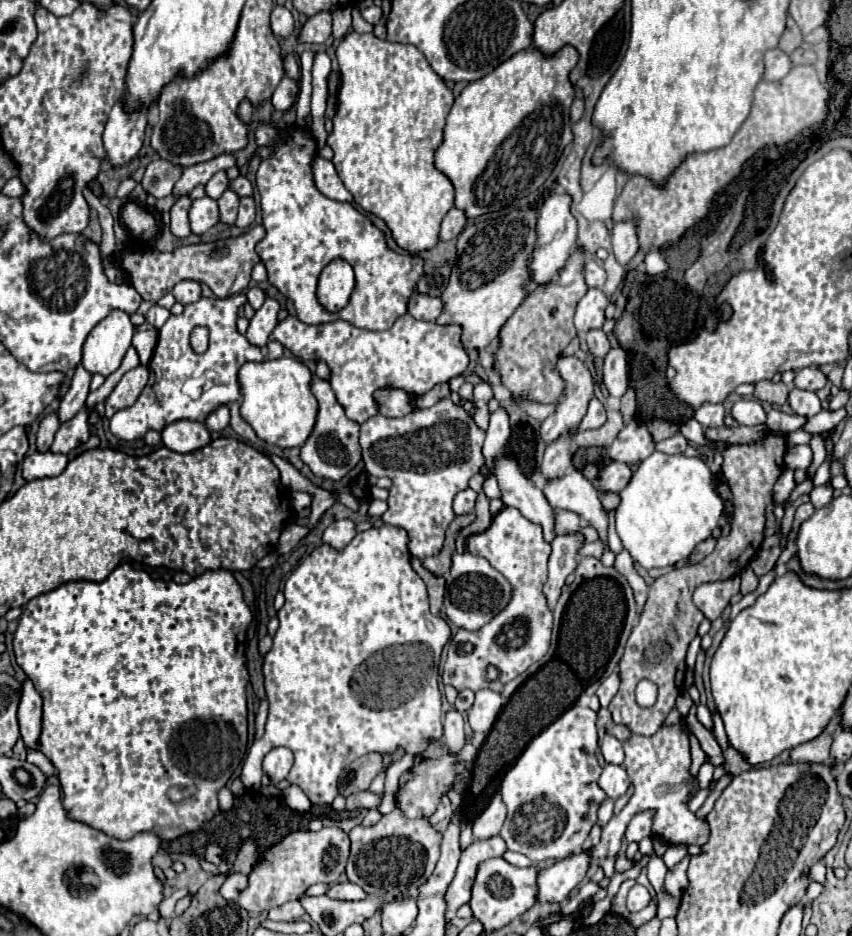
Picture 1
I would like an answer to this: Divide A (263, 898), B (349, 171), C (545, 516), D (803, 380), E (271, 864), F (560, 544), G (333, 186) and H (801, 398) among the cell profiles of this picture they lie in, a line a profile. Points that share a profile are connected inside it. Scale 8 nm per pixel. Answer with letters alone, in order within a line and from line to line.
A E
B
C
D
F
G
H

